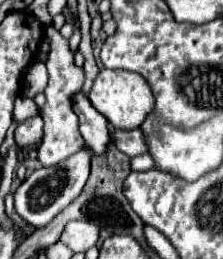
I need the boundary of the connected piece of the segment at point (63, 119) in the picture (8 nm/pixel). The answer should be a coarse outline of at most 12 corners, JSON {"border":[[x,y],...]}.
{"border":[[48,27],[50,79],[37,158],[58,165],[82,147],[70,99],[84,73],[68,41]]}

